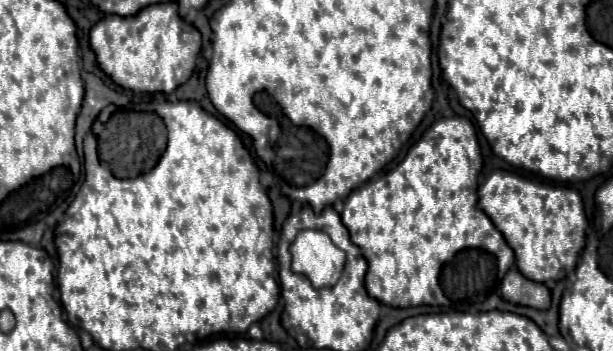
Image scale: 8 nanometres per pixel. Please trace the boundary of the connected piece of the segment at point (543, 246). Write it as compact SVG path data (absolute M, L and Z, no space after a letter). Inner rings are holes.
M496 171L484 181L478 197L478 207L492 219L496 229L514 249L518 269L528 279L538 283L558 281L576 269L586 233L584 205L576 189L530 181L510 171Z

